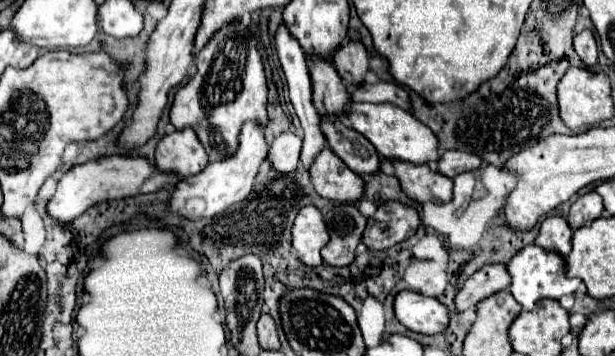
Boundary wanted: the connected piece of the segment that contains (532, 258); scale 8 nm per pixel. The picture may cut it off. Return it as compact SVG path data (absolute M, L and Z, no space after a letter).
M528 245L528 247L520 249L510 259L510 263L506 265L506 269L508 269L510 277L512 277L508 289L514 295L514 299L522 305L524 311L534 309L534 305L540 299L560 299L564 295L570 295L580 285L580 279L566 277L566 263L564 263L564 259L558 253L546 251L546 249L538 247L538 245Z

